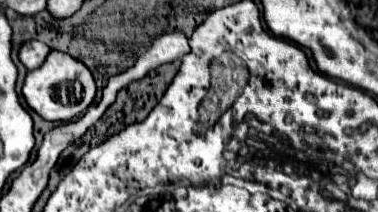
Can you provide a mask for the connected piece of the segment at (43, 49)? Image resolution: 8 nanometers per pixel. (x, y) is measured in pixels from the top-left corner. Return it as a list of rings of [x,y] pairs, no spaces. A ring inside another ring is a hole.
[[[29,40],[29,42],[25,42],[21,46],[19,58],[27,66],[27,70],[35,70],[35,68],[39,68],[45,62],[49,52],[51,52],[51,48],[47,44],[43,44],[39,40]]]

